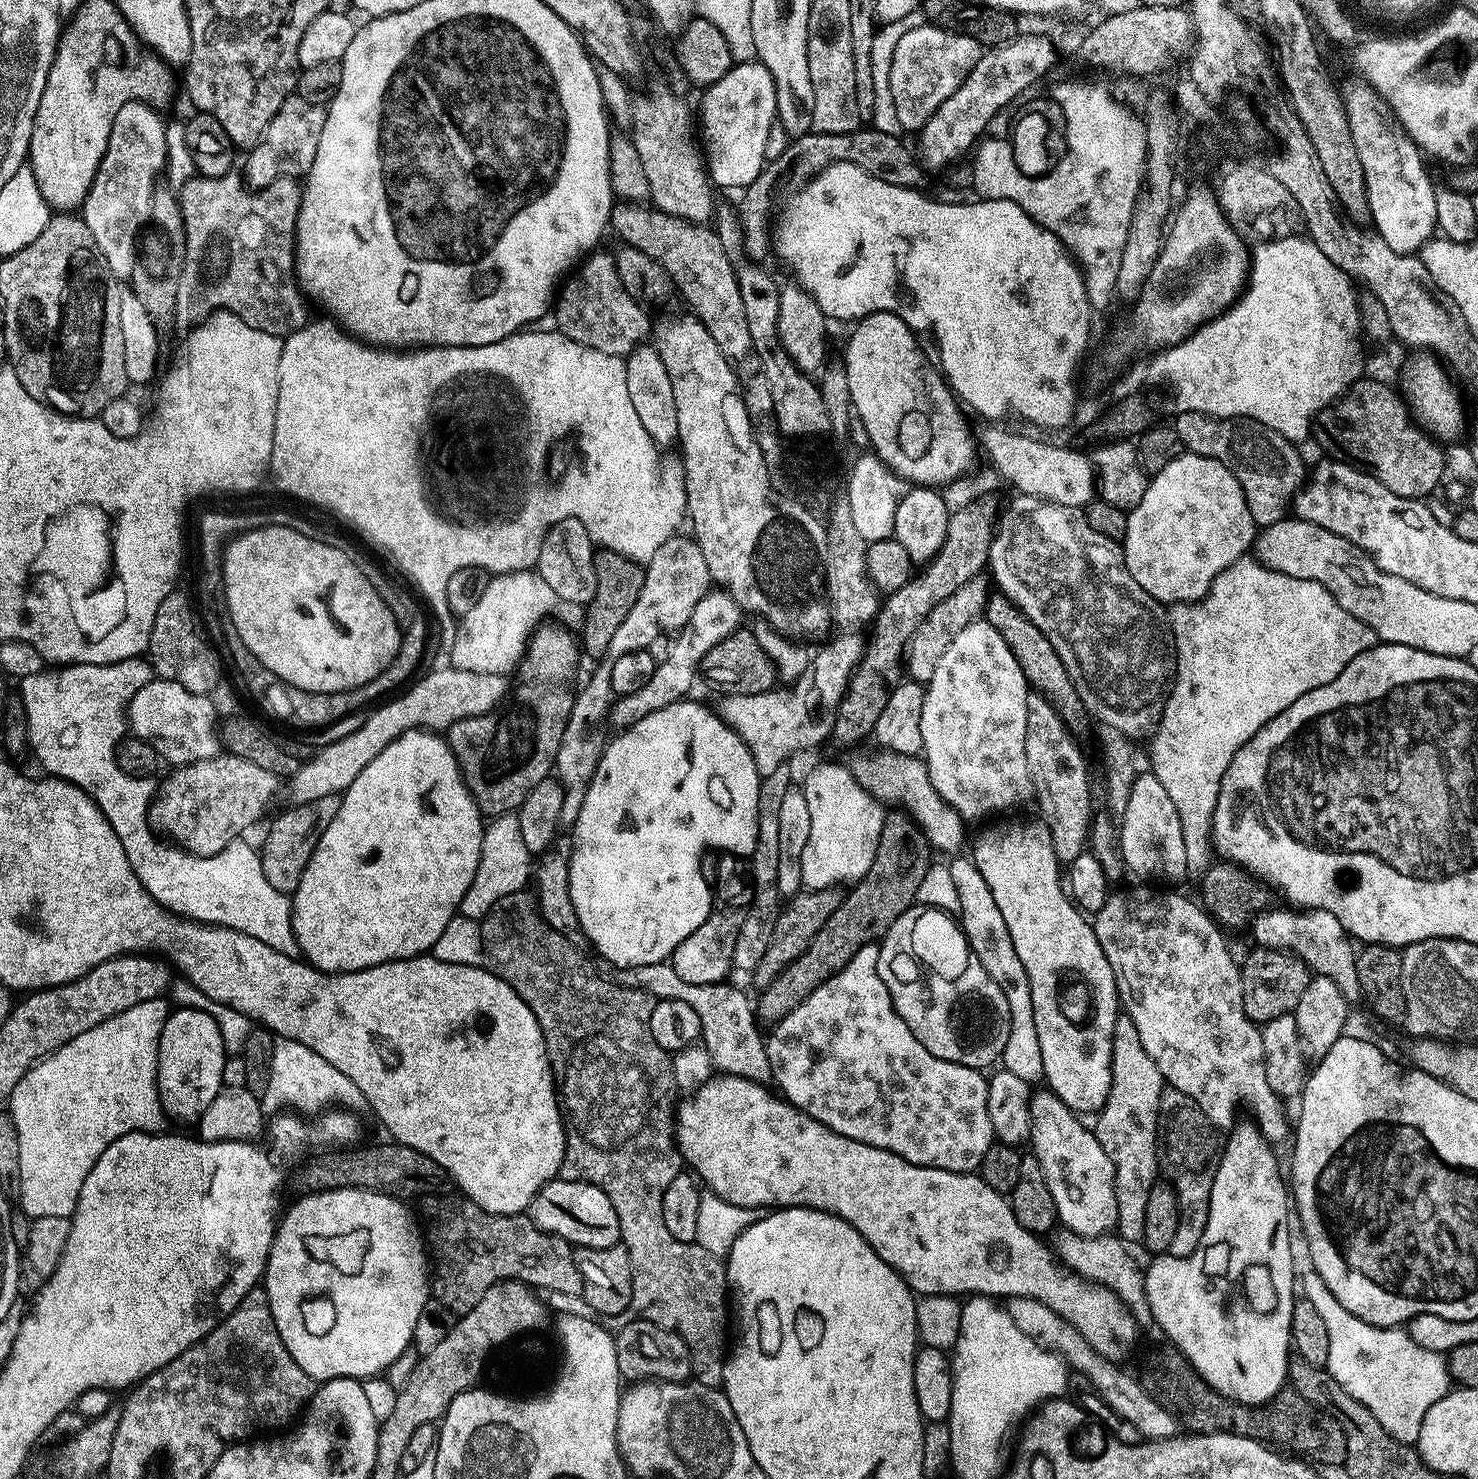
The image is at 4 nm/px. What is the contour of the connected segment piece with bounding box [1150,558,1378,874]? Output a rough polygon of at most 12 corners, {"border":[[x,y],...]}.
{"border":[[1255,558],[1171,605],[1150,772],[1188,871],[1232,756],[1377,644]]}

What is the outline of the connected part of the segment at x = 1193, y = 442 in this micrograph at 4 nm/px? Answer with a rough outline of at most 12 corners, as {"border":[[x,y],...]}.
{"border":[[1176,412],[1187,451],[1236,475],[1267,526],[1301,487],[1293,441],[1252,418]]}

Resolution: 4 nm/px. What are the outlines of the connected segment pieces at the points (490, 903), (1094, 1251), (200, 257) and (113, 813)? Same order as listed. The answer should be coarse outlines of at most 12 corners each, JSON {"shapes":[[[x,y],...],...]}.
{"shapes":[[[519,815],[489,819],[459,915],[483,921],[525,891],[534,856]],[[1055,1233],[1069,1272],[1109,1288],[1151,1325],[1141,1265],[1119,1235]],[[236,174],[180,192],[174,320],[234,312],[284,338],[296,279],[303,185],[251,196]],[[145,657],[23,676],[31,751],[106,814],[150,898],[299,957],[292,901],[244,838],[213,856],[148,822],[118,766]]]}

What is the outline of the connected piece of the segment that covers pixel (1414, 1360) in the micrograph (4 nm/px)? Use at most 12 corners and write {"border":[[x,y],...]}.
{"border":[[1309,1271],[1326,1371],[1405,1446],[1448,1361],[1350,1314]]}

